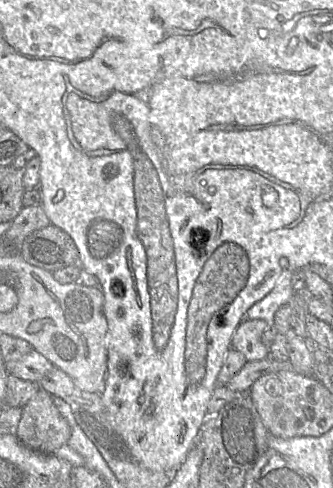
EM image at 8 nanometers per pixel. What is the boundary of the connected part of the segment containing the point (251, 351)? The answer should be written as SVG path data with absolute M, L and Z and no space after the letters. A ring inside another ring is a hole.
M245 318L232 336L232 348L239 351L247 362L266 359L269 350L261 342L261 336L267 326L268 324L262 319Z

